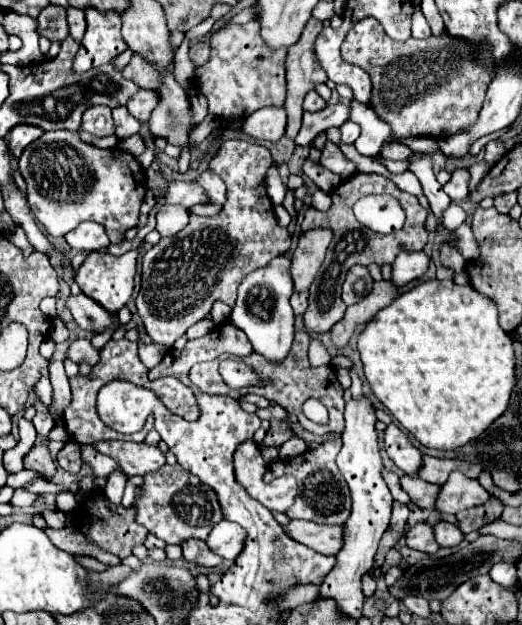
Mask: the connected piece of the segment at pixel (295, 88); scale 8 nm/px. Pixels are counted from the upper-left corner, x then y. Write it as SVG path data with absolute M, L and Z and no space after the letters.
M311 18L296 44L288 48L286 58L286 82L288 82L288 94L284 108L288 112L288 124L286 124L286 136L296 138L300 124L302 124L302 100L304 96L314 90L314 84L326 82L326 72L316 62L314 54L314 40L323 29L323 23Z

